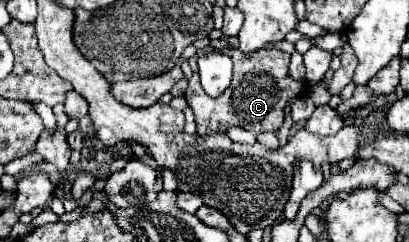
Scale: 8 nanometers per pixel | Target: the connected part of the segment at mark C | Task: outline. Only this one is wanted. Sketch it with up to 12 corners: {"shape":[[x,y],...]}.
{"shape":[[227,49],[233,81],[219,97],[201,89],[197,55],[185,99],[197,133],[239,125],[277,133],[307,85],[291,55]]}

